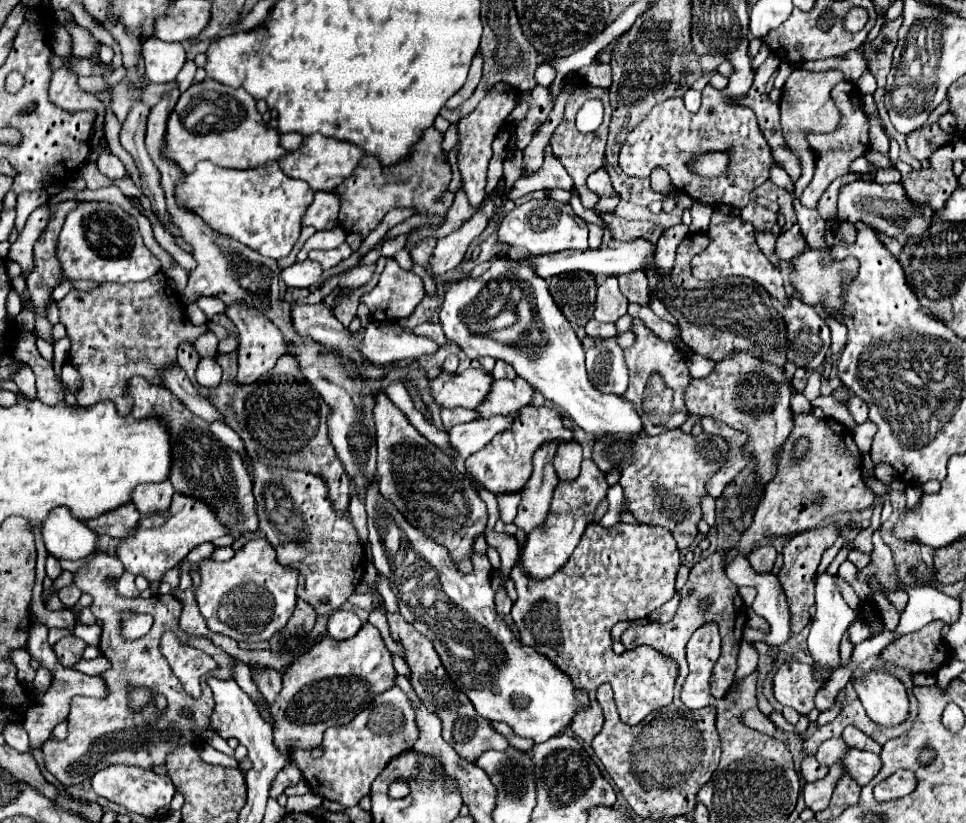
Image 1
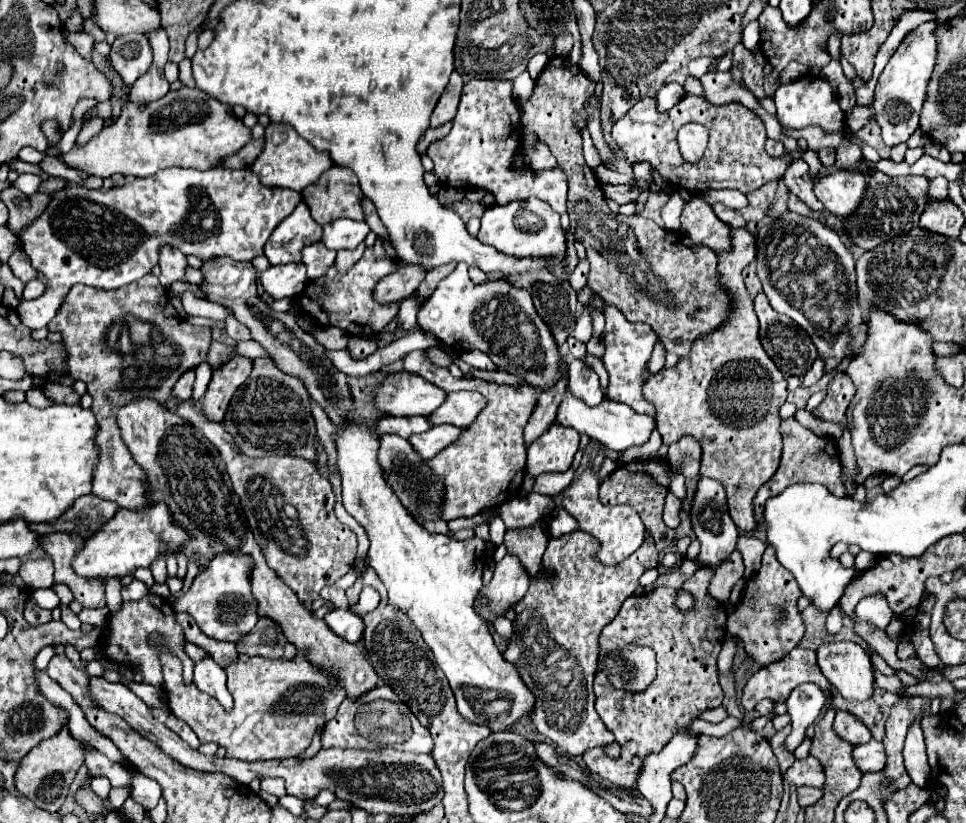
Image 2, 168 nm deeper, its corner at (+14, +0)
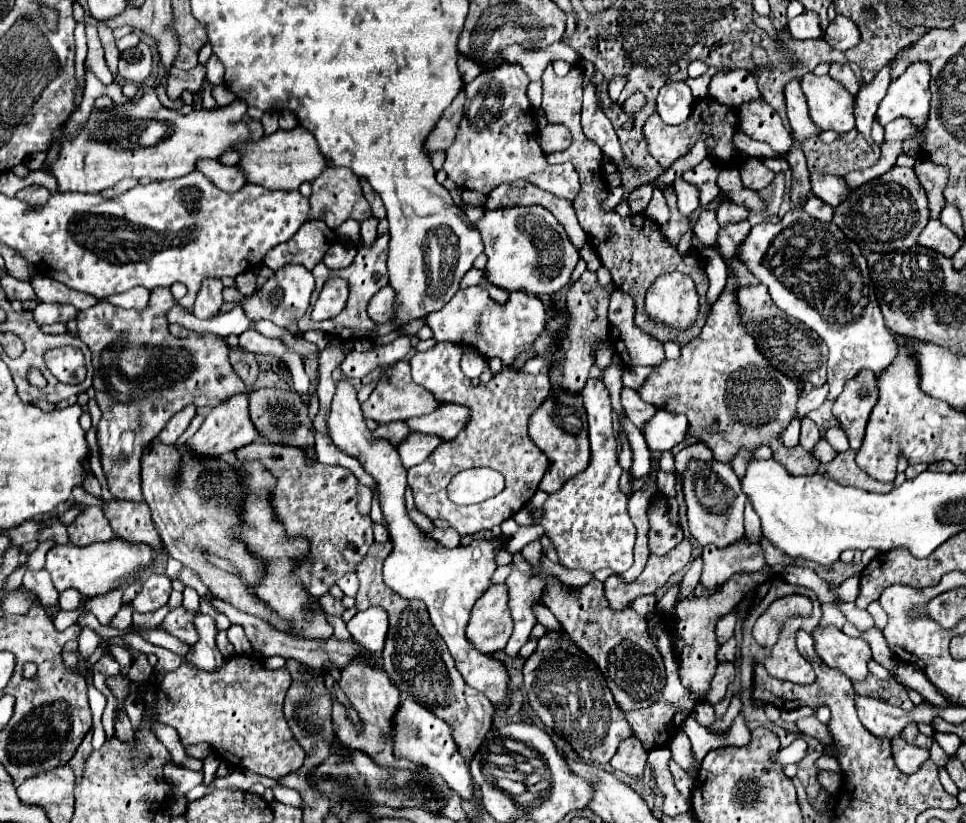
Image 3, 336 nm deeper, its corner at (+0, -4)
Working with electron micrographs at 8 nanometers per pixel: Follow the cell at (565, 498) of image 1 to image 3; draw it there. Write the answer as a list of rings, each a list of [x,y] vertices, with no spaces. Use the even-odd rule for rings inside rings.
[[[504,584],[490,586],[470,612],[466,638],[478,652],[484,652],[486,656],[502,650],[512,634],[506,590],[508,588],[504,588]]]

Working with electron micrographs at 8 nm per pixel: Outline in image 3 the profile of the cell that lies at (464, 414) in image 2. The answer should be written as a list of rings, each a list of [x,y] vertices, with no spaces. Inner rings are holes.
[[[440,404],[430,414],[424,414],[420,418],[408,418],[406,424],[410,432],[430,434],[438,436],[442,440],[452,440],[460,428],[464,428],[464,420],[468,420],[468,410],[458,404]]]

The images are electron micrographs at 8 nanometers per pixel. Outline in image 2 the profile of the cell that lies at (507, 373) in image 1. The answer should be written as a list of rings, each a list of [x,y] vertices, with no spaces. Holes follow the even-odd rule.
[[[468,350],[468,352],[464,352],[460,358],[462,358],[466,364],[470,364],[470,366],[474,366],[474,368],[478,368],[478,370],[496,370],[496,366],[494,366],[494,362],[488,358],[488,354],[484,354],[484,352],[480,352],[480,350]]]

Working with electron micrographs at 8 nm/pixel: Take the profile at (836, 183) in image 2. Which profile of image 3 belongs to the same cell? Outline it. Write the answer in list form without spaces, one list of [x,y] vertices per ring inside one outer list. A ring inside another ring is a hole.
[[[812,172],[810,182],[812,182],[812,194],[830,206],[836,206],[842,200],[842,196],[848,196],[848,192],[850,192],[846,188],[844,178],[830,176],[824,172]]]

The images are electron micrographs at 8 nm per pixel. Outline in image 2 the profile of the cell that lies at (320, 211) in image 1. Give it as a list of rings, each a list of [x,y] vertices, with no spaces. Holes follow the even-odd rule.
[[[300,202],[298,208],[294,208],[294,212],[274,230],[270,244],[266,244],[264,256],[270,260],[270,264],[300,262],[300,250],[320,240],[322,226],[314,222],[306,204]]]

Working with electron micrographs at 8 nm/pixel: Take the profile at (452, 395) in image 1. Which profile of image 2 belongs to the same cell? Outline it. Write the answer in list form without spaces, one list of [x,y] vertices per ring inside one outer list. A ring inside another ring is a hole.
[[[400,372],[388,376],[376,390],[376,408],[388,416],[430,416],[446,396],[422,376]]]

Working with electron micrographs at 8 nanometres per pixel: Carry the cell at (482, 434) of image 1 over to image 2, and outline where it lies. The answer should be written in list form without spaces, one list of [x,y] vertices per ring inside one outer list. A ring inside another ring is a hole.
[[[442,424],[442,426],[432,426],[428,432],[414,434],[410,436],[410,444],[424,456],[424,460],[434,458],[438,452],[454,444],[462,434],[462,428],[452,426],[452,424]]]

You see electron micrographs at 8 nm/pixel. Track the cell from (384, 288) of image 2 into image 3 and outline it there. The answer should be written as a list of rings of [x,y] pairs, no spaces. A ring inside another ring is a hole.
[[[386,286],[376,296],[372,296],[368,304],[368,318],[376,324],[388,322],[388,316],[392,316],[392,288]]]

